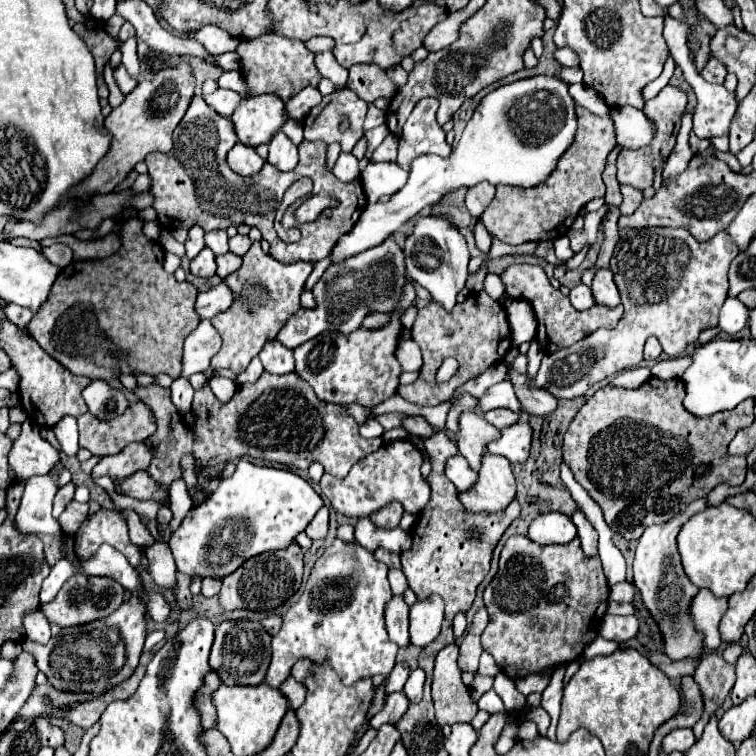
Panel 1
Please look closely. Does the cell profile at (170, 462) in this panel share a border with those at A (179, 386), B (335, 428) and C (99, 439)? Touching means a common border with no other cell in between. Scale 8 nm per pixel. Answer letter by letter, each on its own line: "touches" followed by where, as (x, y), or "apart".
A: touches (174, 404)
B: touches (194, 441)
C: touches (154, 421)

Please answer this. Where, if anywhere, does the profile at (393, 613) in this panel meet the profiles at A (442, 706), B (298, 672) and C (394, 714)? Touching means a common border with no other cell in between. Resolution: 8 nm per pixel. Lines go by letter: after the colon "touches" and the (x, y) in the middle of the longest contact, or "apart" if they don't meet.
A: apart
B: apart
C: apart

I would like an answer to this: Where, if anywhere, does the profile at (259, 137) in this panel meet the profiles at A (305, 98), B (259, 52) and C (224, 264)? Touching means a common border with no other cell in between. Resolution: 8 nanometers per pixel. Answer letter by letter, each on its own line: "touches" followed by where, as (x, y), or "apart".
A: touches (284, 111)
B: touches (269, 94)
C: apart

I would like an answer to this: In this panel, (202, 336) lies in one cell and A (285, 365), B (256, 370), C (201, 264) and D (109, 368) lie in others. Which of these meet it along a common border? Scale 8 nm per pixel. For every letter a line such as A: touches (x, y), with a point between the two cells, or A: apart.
A: apart
B: apart
C: apart
D: touches (182, 348)

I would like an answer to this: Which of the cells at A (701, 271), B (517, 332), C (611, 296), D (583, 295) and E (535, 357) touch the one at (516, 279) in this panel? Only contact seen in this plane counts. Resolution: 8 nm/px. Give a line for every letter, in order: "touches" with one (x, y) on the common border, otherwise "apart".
A: touches (587, 335)
B: touches (534, 313)
C: touches (607, 305)
D: touches (576, 308)
E: touches (540, 345)

